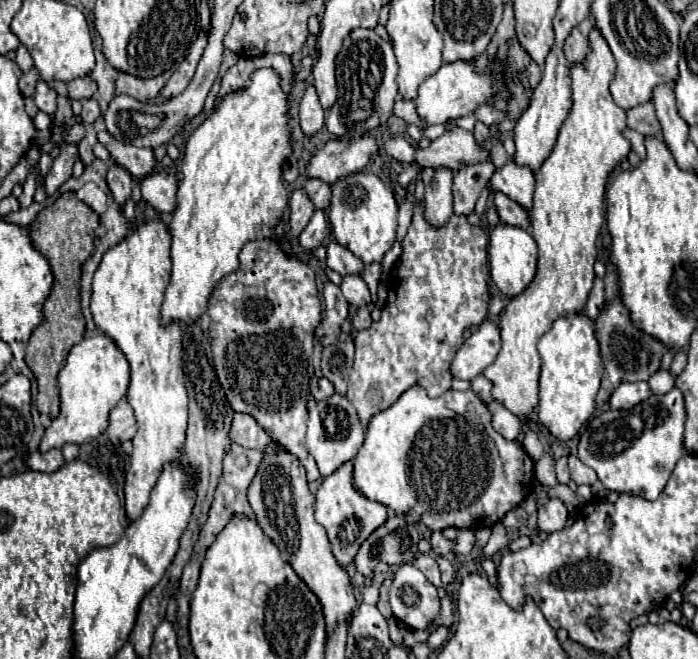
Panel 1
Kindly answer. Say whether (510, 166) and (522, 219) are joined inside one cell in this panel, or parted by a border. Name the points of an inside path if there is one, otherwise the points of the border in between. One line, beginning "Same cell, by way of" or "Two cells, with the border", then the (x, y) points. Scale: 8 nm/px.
Two cells, with the border (495, 192), (500, 191), (502, 194), (506, 194), (508, 198), (515, 200), (520, 206), (529, 211)

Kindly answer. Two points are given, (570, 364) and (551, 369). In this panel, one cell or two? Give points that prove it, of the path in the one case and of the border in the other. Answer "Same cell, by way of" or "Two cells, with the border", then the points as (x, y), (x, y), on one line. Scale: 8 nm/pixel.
Same cell, by way of (568, 372)

